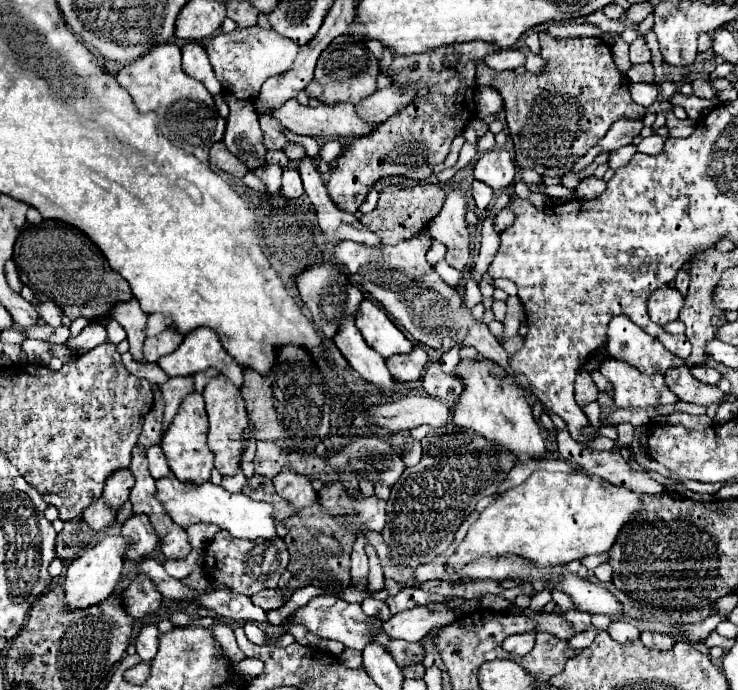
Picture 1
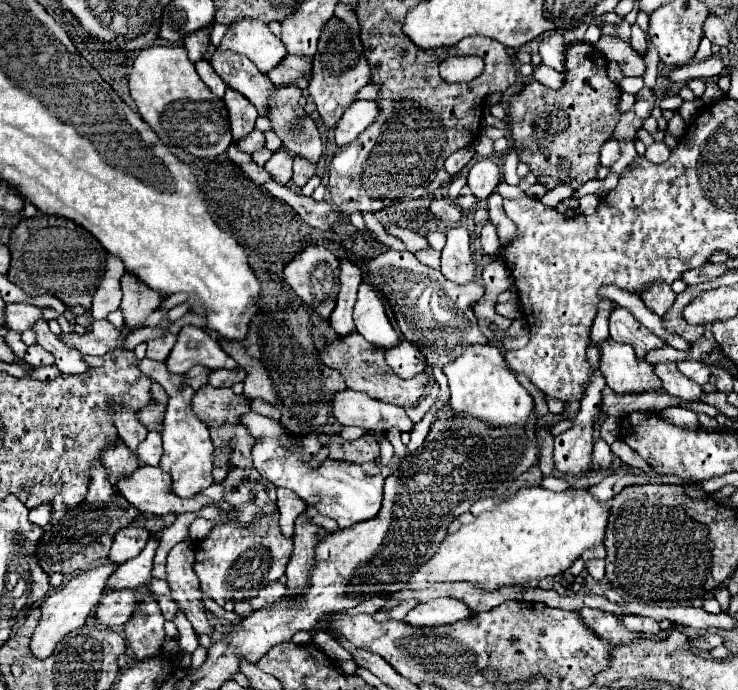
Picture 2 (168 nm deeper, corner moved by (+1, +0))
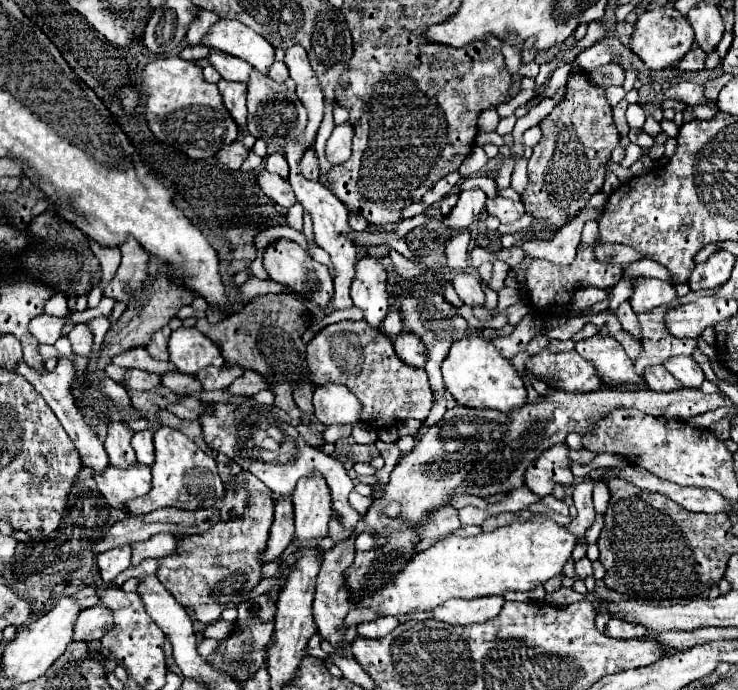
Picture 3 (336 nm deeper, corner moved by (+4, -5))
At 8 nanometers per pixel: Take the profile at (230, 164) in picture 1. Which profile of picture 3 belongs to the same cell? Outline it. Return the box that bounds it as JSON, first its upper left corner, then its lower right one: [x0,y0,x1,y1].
[258,173,296,209]

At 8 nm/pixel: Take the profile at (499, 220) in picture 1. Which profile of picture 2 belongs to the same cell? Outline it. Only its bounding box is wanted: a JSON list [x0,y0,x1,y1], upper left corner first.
[481,222,501,254]

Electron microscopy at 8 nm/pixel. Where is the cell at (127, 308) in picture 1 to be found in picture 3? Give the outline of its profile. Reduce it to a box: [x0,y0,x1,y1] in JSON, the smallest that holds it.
[104,239,148,303]

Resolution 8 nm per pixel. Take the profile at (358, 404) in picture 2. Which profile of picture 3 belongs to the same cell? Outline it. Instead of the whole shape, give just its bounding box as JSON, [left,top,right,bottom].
[314,383,360,425]

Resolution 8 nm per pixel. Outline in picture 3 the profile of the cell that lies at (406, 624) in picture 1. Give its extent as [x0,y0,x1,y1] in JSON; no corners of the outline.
[432,597,504,625]

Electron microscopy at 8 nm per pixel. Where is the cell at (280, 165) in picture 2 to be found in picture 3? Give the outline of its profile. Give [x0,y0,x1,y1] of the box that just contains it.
[266,153,288,177]

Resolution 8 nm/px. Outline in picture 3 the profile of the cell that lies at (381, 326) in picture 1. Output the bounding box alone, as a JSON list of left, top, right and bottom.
[350,257,388,327]

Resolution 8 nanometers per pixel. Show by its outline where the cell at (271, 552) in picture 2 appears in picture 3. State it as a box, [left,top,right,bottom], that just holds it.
[156,471,274,625]

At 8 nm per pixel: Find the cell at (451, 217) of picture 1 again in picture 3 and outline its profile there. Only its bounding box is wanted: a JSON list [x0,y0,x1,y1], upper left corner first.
[452,273,486,307]

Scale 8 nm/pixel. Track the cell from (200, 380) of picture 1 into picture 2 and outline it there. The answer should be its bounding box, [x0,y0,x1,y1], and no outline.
[207,368,245,388]

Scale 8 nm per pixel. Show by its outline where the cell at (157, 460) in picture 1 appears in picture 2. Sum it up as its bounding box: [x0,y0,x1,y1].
[139,432,163,466]

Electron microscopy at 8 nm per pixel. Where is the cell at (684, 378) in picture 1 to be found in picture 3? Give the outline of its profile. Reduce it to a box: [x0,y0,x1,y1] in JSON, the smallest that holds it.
[644,365,680,391]

